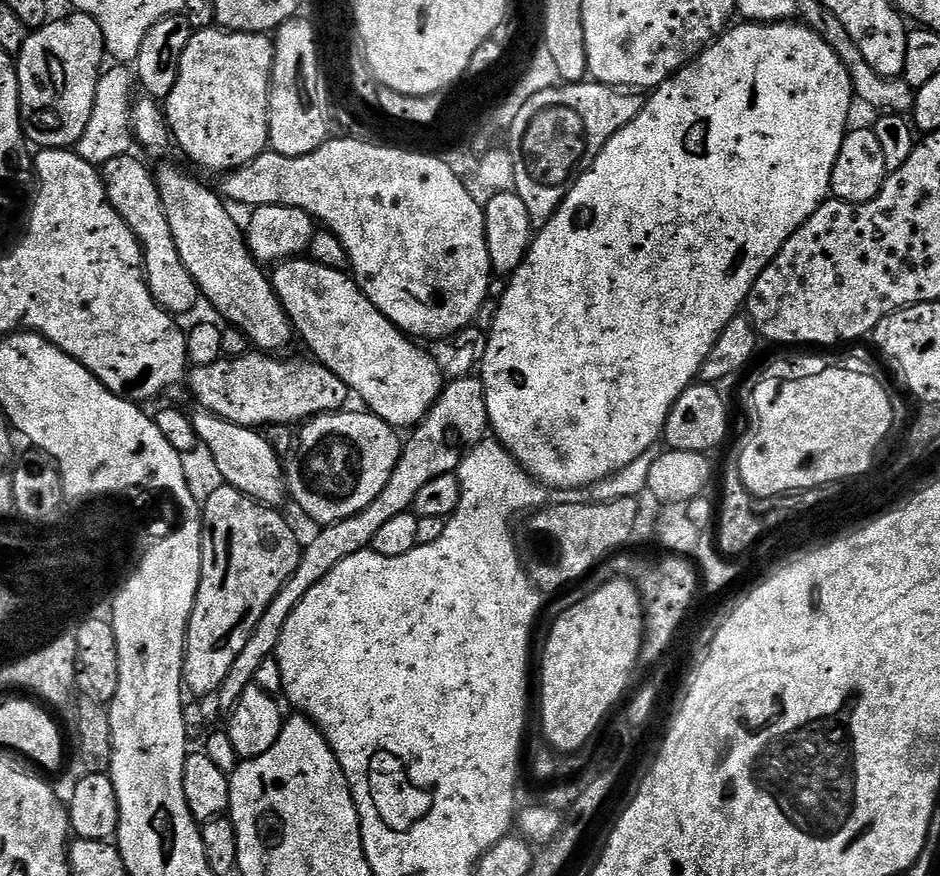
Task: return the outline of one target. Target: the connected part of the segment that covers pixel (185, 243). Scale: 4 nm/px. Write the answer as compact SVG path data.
M176 168L155 169L154 175L178 258L190 270L201 297L209 300L228 319L227 323L240 329L259 351L279 353L279 348L294 340L292 321L284 313L265 269L253 259L241 225L239 228L228 213L229 205L206 185Z

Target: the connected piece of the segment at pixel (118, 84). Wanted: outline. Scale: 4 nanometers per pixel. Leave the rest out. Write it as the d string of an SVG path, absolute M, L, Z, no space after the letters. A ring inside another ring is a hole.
M112 66L109 70L101 71L99 80L96 81L96 89L94 90L94 106L90 110L90 120L86 122L86 130L82 130L80 141L74 146L75 152L87 164L95 164L103 166L110 163L114 158L129 155L134 148L134 137L132 135L132 105L134 103L134 95L132 96L132 84L134 88L134 72L128 66Z

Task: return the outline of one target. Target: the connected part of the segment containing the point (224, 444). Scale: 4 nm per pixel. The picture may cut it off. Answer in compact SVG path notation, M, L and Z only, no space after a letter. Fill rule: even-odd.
M203 410L197 411L197 416L191 417L192 425L196 431L197 441L201 445L208 447L208 452L212 455L212 460L216 463L216 468L220 471L220 476L225 485L230 488L236 488L244 496L250 496L253 500L257 500L259 504L269 506L280 506L283 500L286 500L286 468L282 463L281 457L273 448L270 441L264 434L261 434L254 428L243 428L237 424L231 424L225 420L219 420L218 417L212 415L211 412Z

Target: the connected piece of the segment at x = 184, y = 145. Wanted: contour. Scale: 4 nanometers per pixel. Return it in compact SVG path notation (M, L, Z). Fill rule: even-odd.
M219 27L193 31L178 66L174 90L163 105L171 139L208 172L227 174L261 156L268 143L268 91L274 40L263 32L229 32Z

